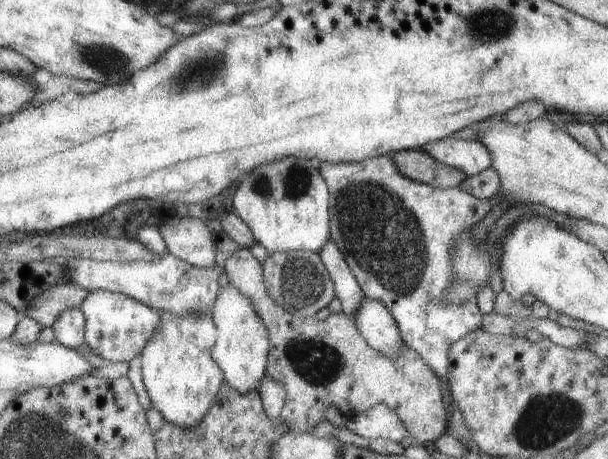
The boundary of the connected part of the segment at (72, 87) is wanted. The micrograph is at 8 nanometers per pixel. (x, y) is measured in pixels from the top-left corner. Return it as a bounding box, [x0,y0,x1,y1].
[32,76,104,106]

